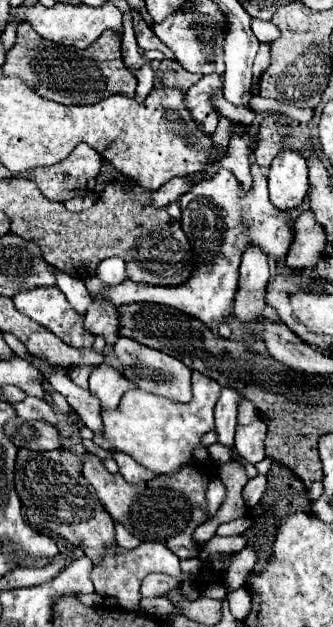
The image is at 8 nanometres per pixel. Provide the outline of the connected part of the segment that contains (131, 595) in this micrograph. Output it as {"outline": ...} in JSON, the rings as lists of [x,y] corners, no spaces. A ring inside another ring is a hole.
{"outline":[[[145,542],[135,550],[123,550],[117,546],[117,556],[107,556],[105,564],[97,564],[93,568],[93,584],[95,584],[95,592],[101,596],[113,596],[119,600],[119,604],[125,610],[133,610],[139,608],[139,586],[141,580],[147,574],[163,572],[169,574],[173,578],[181,578],[180,560],[160,542]]]}

